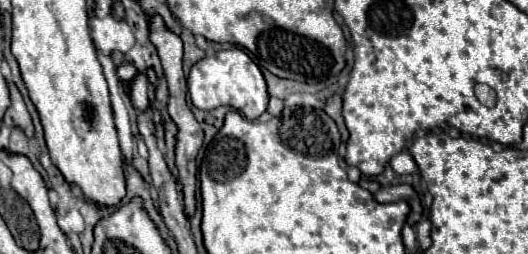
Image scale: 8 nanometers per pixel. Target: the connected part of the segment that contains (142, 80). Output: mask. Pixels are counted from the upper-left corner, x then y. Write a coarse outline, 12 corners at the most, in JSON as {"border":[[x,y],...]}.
{"border":[[138,73],[128,87],[132,105],[148,111],[152,99],[148,95],[148,77]]}

